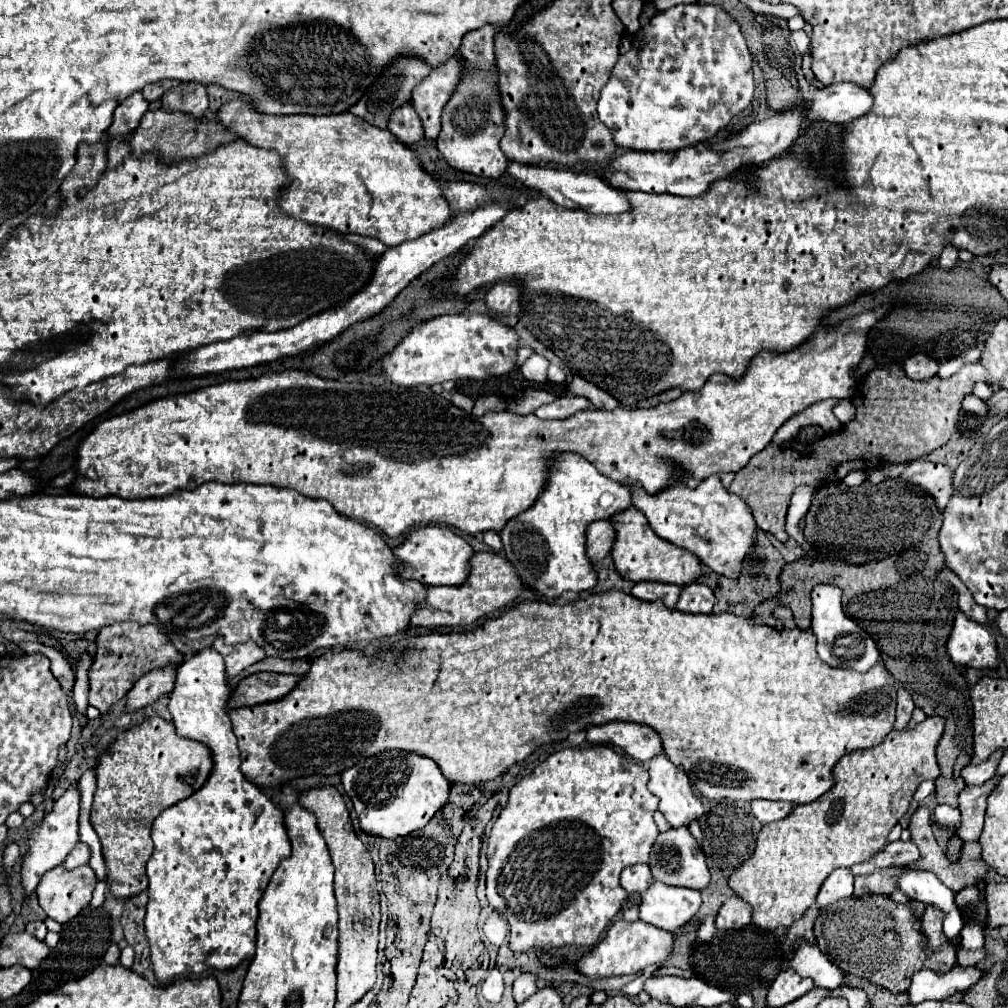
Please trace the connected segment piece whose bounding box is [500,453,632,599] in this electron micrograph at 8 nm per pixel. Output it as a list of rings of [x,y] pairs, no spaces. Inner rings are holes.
[[[562,453],[550,465],[554,465],[554,467],[550,469],[550,479],[548,479],[548,485],[546,485],[542,497],[538,497],[538,501],[528,511],[510,519],[506,523],[506,527],[502,529],[500,537],[502,537],[502,545],[504,545],[504,555],[514,565],[514,571],[516,571],[518,579],[522,581],[522,585],[526,589],[538,593],[540,597],[558,599],[566,591],[584,593],[584,591],[592,591],[596,587],[598,575],[586,555],[586,529],[592,521],[608,519],[620,511],[626,511],[628,507],[632,507],[632,493],[630,493],[630,489],[604,477],[590,461],[586,461],[584,457],[580,457],[576,453]]]

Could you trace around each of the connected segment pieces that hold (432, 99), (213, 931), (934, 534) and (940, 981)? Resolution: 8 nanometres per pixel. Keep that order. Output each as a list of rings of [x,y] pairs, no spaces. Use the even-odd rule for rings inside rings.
[[[452,57],[444,65],[432,69],[428,77],[422,79],[420,85],[414,87],[410,105],[416,109],[422,127],[424,139],[436,139],[440,133],[440,113],[448,103],[454,87],[462,77],[462,63],[458,57]]]
[[[206,647],[178,667],[174,689],[168,699],[168,709],[174,717],[176,733],[186,739],[204,743],[212,753],[214,767],[206,783],[194,795],[180,801],[178,805],[168,807],[152,827],[154,853],[146,865],[150,887],[144,925],[150,943],[154,975],[160,983],[166,983],[188,971],[230,971],[236,969],[244,959],[252,959],[256,949],[258,901],[280,861],[292,851],[286,829],[282,825],[282,813],[256,785],[246,781],[246,777],[240,773],[240,753],[226,709],[228,699],[230,687],[226,685],[224,661],[214,649]]]
[[[902,477],[884,479],[876,487],[848,487],[844,483],[822,487],[812,499],[812,507],[806,513],[804,527],[804,535],[816,547],[818,555],[812,561],[810,557],[802,557],[786,565],[780,573],[780,595],[772,601],[764,601],[760,607],[772,609],[778,605],[786,605],[794,615],[794,623],[800,629],[808,629],[812,613],[812,589],[820,583],[834,583],[842,589],[844,613],[876,639],[886,669],[890,669],[896,681],[912,695],[916,707],[920,707],[926,715],[940,715],[946,719],[942,739],[936,745],[940,775],[936,779],[934,795],[938,803],[958,807],[958,793],[966,787],[960,771],[970,763],[972,757],[972,705],[968,683],[964,679],[960,681],[962,671],[958,665],[952,663],[950,655],[946,653],[946,641],[950,637],[954,615],[958,611],[958,595],[954,587],[936,581],[936,575],[946,567],[942,549],[938,545],[940,527],[942,511],[938,509],[934,497],[930,497],[918,485],[904,481]]]
[[[956,965],[948,973],[934,973],[930,969],[920,969],[914,973],[912,983],[906,991],[908,1003],[918,1005],[928,999],[948,999],[954,993],[970,989],[980,977],[982,971],[978,967]]]

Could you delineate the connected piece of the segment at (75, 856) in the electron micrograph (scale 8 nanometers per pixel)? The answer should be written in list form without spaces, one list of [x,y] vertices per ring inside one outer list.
[[[78,843],[70,851],[70,855],[66,857],[64,867],[66,869],[74,869],[74,867],[80,867],[80,865],[86,865],[88,861],[90,861],[90,847],[86,843]]]

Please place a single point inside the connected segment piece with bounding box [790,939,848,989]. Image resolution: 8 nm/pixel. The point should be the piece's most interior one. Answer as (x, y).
(808, 960)

